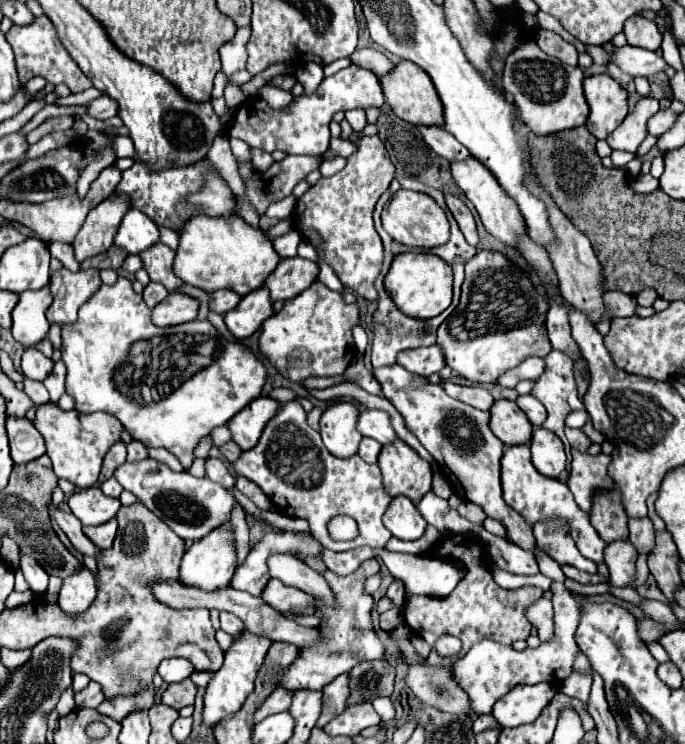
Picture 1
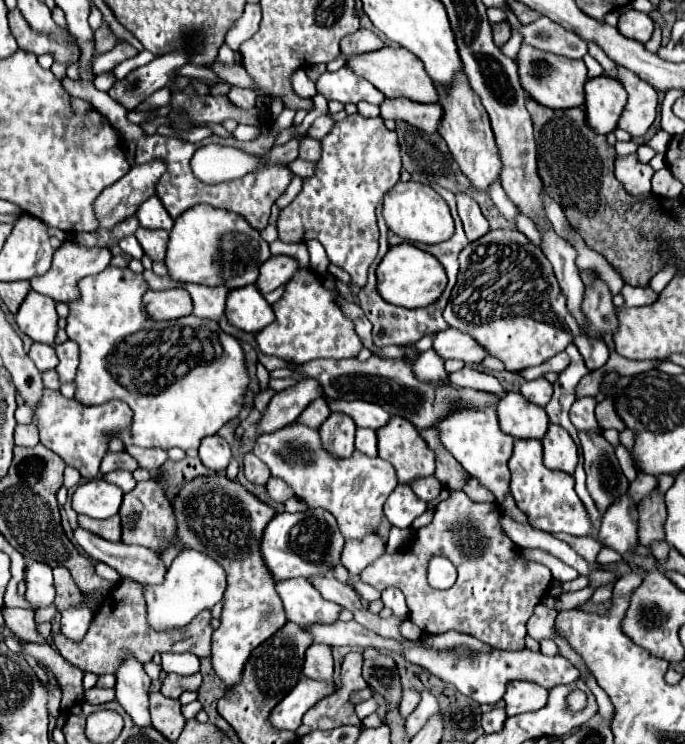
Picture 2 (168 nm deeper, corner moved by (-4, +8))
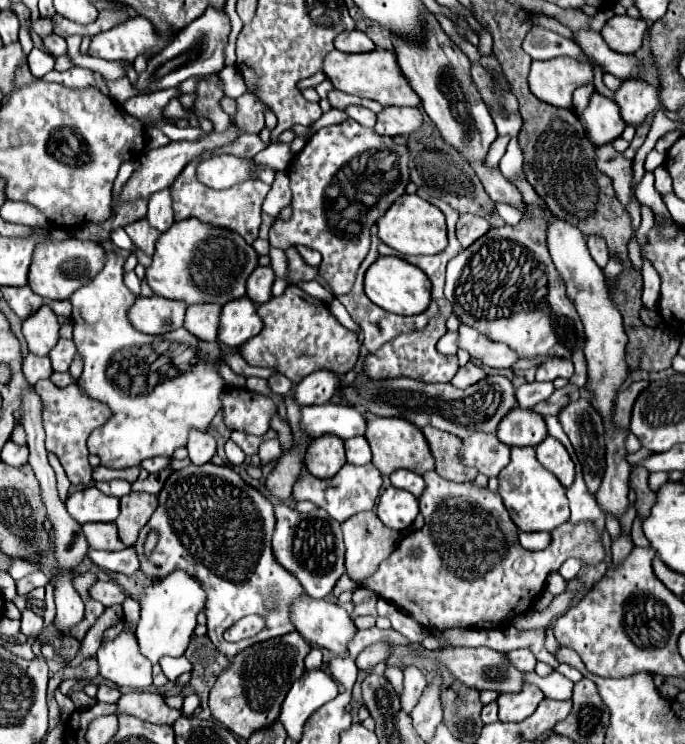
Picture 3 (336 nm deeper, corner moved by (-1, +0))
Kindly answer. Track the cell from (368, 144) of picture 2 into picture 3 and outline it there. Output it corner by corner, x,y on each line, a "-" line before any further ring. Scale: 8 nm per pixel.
347,119
339,125
319,129
291,159
287,171
293,193
293,217
289,221
275,221
269,231
269,243
271,247
279,249
287,249
291,245
305,245
319,251
323,255
319,275
331,287
333,295
345,295
351,291
355,273
369,251
369,227
391,207
395,199
405,193
405,187
409,183
409,149
407,145
393,143
393,137
377,135
373,129
367,129
353,119

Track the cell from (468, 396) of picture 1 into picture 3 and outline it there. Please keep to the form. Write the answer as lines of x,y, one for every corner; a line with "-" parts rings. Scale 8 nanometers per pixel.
469,361
467,365
459,367
459,371
457,371
455,377
451,379
451,383
453,383
455,387
459,387
459,389
465,389
465,387
469,387
469,385
481,381
483,377
485,377
485,371
483,371
477,363

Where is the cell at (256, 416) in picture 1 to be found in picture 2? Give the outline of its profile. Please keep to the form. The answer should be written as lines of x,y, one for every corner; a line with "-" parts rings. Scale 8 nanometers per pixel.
308,377
298,381
294,387
276,393
270,399
260,421
256,423
258,435
272,433
276,429
286,427
288,423
294,423
298,419
298,415
304,411
304,407
308,407
308,403
320,395
322,395
320,385

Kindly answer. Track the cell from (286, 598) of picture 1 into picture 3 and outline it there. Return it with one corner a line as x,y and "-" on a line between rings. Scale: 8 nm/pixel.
311,597
297,599
291,605
291,621
301,637
335,655
345,655
347,643
357,633
355,623
343,607

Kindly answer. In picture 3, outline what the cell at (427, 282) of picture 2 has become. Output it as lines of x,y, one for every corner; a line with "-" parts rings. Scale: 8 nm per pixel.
379,257
365,273
365,293
375,305
395,315
417,315
431,303
431,283
427,275
401,257

